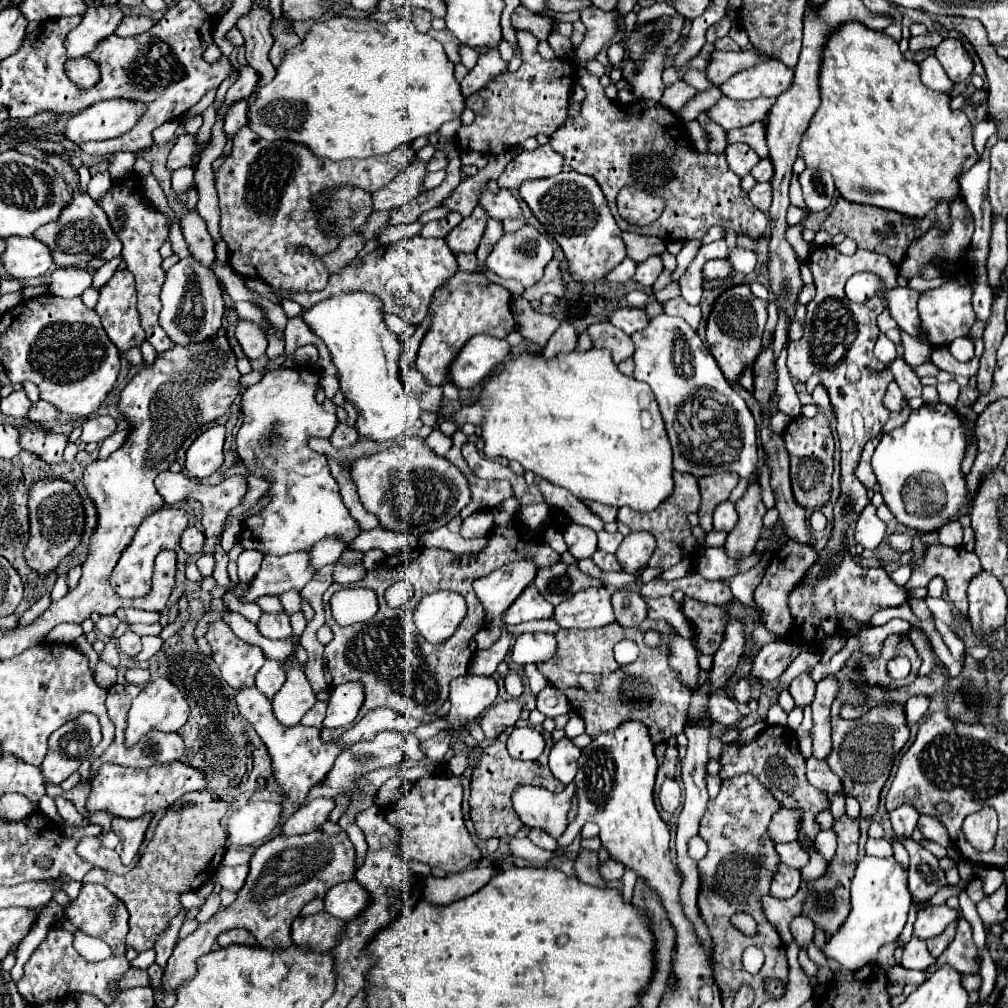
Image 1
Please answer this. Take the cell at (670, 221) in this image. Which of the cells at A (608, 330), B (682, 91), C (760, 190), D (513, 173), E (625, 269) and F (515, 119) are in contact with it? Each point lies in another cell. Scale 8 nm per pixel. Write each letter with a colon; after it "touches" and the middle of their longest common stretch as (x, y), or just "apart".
A: apart
B: touches (665, 107)
C: touches (754, 205)
D: touches (557, 153)
E: apart
F: touches (559, 126)

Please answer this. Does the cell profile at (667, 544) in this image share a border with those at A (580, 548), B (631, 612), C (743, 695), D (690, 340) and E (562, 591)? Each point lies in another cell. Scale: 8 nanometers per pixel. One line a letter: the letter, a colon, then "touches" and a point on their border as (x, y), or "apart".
A: apart
B: apart
C: apart
D: touches (686, 472)
E: apart

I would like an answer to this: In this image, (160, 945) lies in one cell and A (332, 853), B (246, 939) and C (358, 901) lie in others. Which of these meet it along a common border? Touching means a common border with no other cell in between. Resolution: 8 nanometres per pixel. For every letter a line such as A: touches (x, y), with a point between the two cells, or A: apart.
A: touches (171, 956)
B: apart
C: apart

